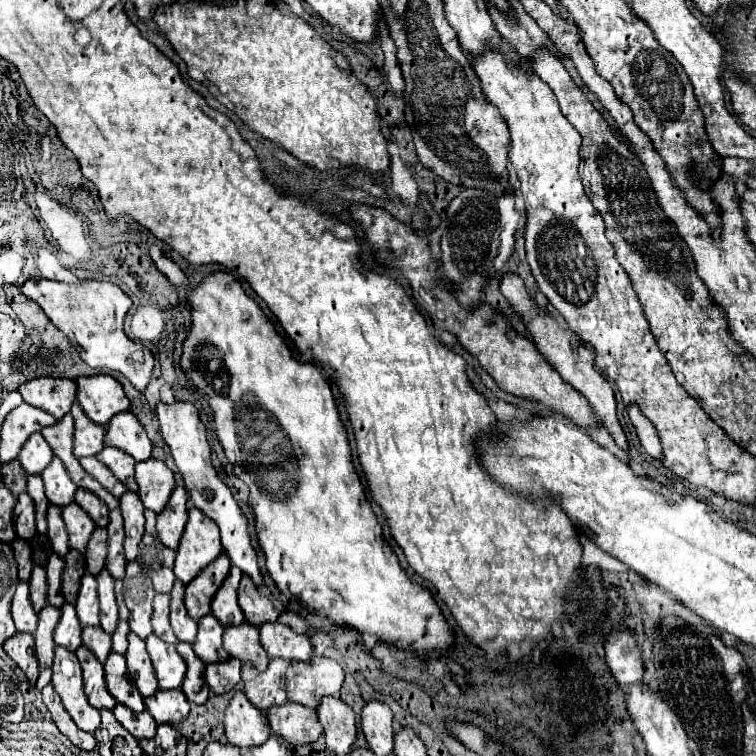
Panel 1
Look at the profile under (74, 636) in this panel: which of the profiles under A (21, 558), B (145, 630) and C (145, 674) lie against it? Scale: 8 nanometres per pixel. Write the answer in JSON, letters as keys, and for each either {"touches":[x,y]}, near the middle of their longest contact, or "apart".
{"A":"apart","B":"apart","C":"apart"}

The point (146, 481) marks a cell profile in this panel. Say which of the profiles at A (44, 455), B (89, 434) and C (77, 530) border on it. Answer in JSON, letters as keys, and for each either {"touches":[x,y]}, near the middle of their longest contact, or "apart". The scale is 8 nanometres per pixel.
{"A":"apart","B":"apart","C":"apart"}

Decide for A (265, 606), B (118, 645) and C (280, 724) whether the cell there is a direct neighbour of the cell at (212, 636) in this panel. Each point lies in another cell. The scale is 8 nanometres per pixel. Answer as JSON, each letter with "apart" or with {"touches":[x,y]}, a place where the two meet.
{"A":"apart","B":"apart","C":"apart"}

